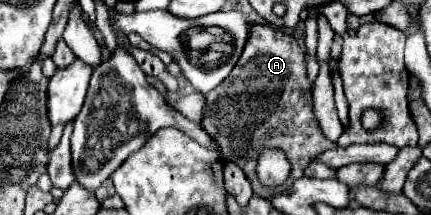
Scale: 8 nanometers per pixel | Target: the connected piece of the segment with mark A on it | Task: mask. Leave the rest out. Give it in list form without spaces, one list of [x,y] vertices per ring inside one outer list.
[[[252,25],[240,61],[216,89],[204,95],[204,99],[206,107],[200,125],[216,143],[222,159],[236,163],[244,171],[258,197],[274,197],[272,191],[258,183],[254,173],[256,159],[264,147],[282,147],[292,163],[286,187],[300,177],[312,157],[336,149],[336,143],[322,135],[312,109],[312,81],[306,73],[306,55],[302,47],[298,47],[298,41],[292,35],[270,25]]]

